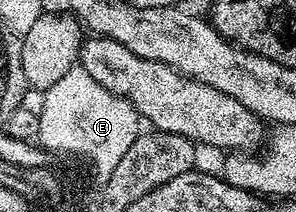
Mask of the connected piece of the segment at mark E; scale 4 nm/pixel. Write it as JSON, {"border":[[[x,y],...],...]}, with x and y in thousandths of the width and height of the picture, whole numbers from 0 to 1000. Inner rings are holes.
{"border":[[[267,307],[149,425],[132,542],[125,656],[145,703],[311,759],[338,802],[385,797],[476,623],[476,557],[449,495],[361,429]]]}

